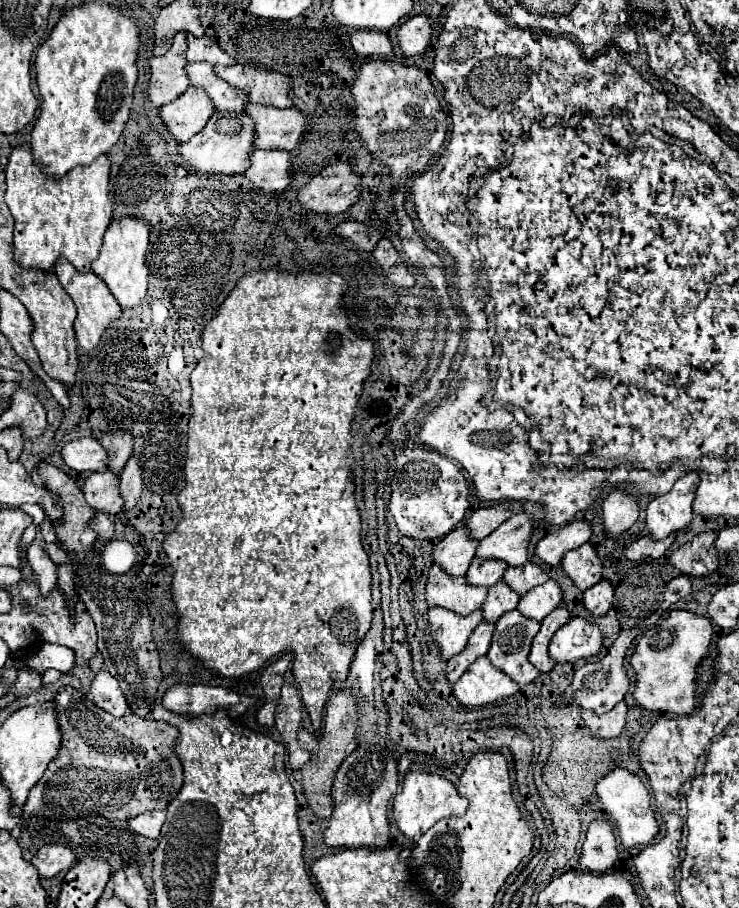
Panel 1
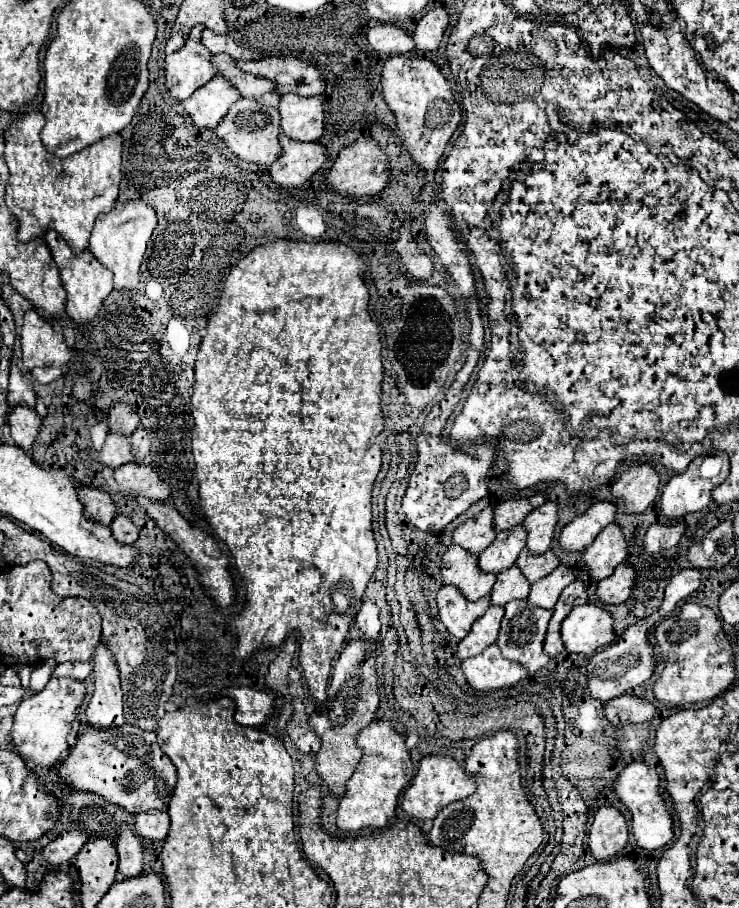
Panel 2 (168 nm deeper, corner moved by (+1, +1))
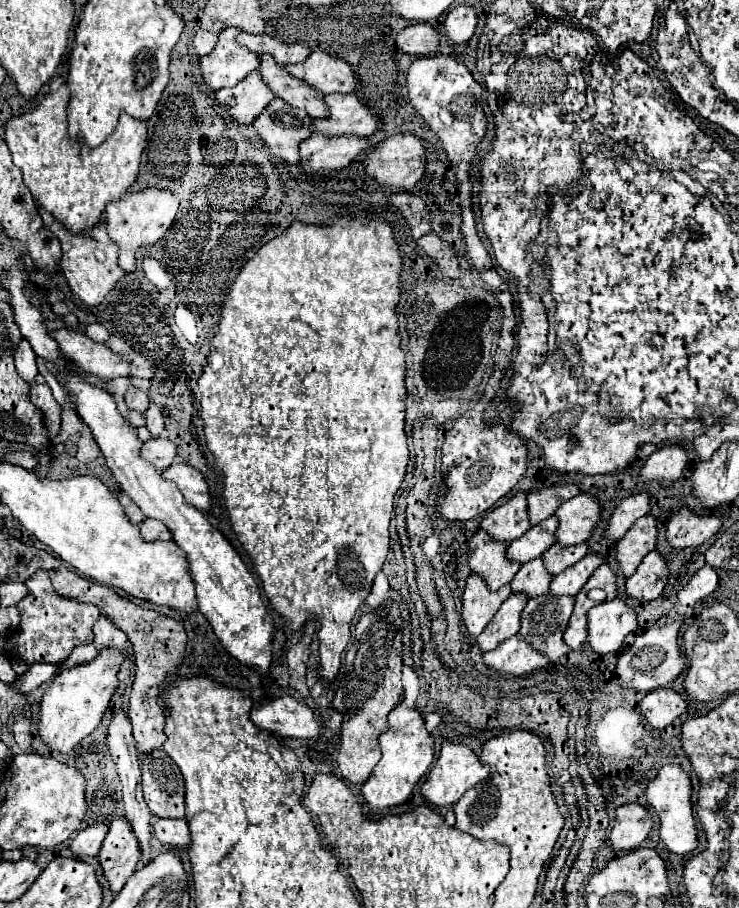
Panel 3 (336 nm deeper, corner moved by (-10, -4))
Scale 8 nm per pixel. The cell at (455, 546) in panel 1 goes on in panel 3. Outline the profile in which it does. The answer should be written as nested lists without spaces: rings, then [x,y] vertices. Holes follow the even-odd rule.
[[[519,493],[507,503],[495,507],[483,521],[481,531],[485,531],[493,541],[511,543],[513,539],[519,539],[527,529],[527,493]]]

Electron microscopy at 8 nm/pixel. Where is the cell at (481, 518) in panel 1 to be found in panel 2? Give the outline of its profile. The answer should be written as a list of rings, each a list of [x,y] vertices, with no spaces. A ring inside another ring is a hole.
[[[536,494],[532,498],[512,498],[512,500],[504,500],[496,506],[494,512],[494,526],[496,530],[508,530],[514,528],[516,524],[522,524],[524,516],[528,516],[528,512],[532,512],[534,508],[542,506],[548,498],[544,494]]]

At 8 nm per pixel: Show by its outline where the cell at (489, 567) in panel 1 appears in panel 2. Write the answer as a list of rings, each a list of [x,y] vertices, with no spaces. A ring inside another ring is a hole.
[[[516,526],[510,530],[504,530],[496,536],[496,540],[480,554],[480,568],[484,572],[502,572],[506,568],[510,568],[520,550],[526,546],[526,534],[524,534],[524,526]]]

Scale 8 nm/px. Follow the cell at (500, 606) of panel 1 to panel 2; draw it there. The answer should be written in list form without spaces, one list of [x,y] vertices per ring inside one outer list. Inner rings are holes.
[[[512,566],[498,574],[498,580],[492,588],[492,604],[504,606],[510,600],[528,598],[528,592],[530,592],[528,580],[524,580],[524,574],[516,566]]]

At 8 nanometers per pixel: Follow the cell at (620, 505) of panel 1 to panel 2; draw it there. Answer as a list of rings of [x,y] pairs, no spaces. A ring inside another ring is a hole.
[[[640,462],[626,470],[612,486],[616,498],[622,498],[626,512],[644,512],[658,496],[660,474],[652,464]]]

